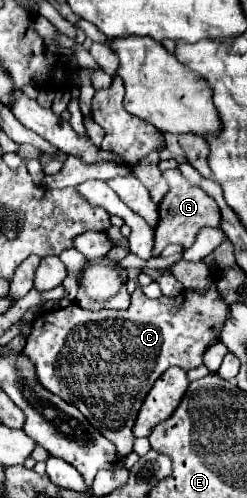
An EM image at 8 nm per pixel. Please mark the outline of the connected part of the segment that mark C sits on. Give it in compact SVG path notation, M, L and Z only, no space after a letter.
M211 282L205 292L185 288L175 298L161 296L157 300L147 298L141 288L137 288L127 310L91 312L79 308L77 304L69 304L67 308L41 314L33 324L33 332L27 338L23 354L33 362L41 386L47 390L59 390L59 396L79 408L81 414L117 446L117 452L125 456L133 450L133 424L153 382L171 366L185 370L201 366L205 350L219 342L221 326L225 324L227 314L229 306L219 296L215 282Z

